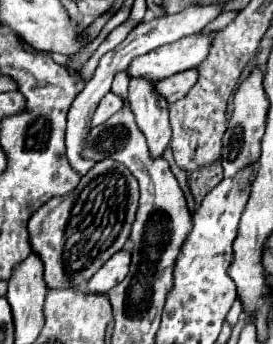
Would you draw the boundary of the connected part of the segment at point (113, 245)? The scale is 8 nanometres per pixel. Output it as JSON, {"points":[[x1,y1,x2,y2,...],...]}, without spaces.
{"points":[[105,158,89,170,77,188,61,198,51,198,29,220,31,252,43,262,43,278,47,288,79,290,87,282,85,292,107,294,129,272,129,252,119,252,129,238,139,202,137,178,117,160]]}

